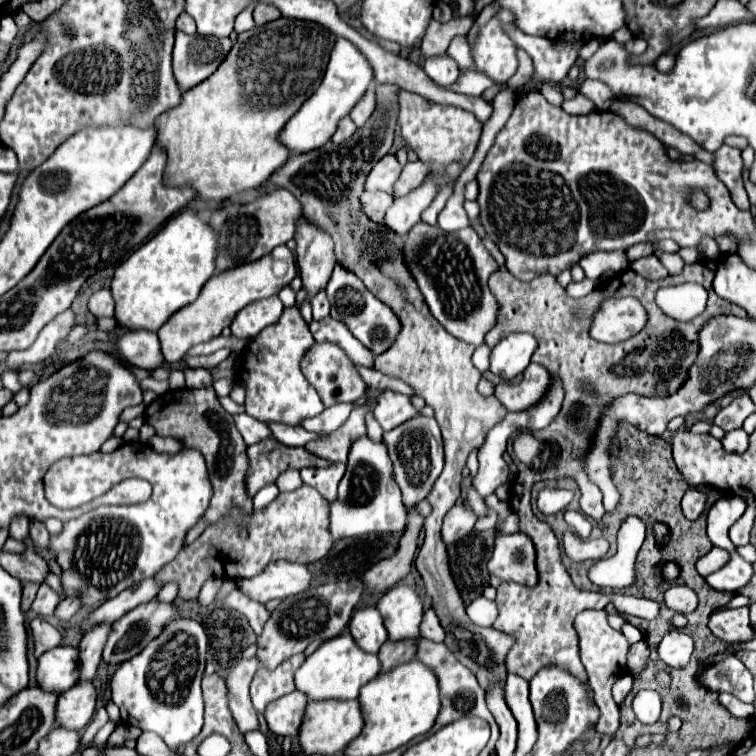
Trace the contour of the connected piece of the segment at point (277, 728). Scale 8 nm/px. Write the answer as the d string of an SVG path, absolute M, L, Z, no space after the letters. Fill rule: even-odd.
M298 690L274 700L272 704L266 706L266 712L264 712L268 728L276 736L296 736L302 724L306 704L308 704L308 698Z

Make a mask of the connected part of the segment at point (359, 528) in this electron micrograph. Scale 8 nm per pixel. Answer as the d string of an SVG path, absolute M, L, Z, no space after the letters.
M360 436L352 442L346 476L340 482L338 500L330 504L330 532L334 540L366 533L400 533L406 522L402 492L392 474L392 460L384 442Z

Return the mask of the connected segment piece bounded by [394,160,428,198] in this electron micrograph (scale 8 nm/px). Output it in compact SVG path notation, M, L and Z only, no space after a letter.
M418 160L418 162L408 162L394 186L394 198L400 198L400 196L406 196L408 192L412 192L414 188L418 188L422 182L424 182L424 176L426 176L428 168L424 168L424 164Z

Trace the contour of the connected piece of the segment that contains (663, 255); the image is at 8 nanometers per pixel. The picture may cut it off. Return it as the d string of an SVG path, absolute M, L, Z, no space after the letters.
M658 250L658 256L660 256L662 264L666 266L666 270L668 270L672 276L678 274L678 272L684 268L684 260L682 260L678 254L668 254L668 252Z

